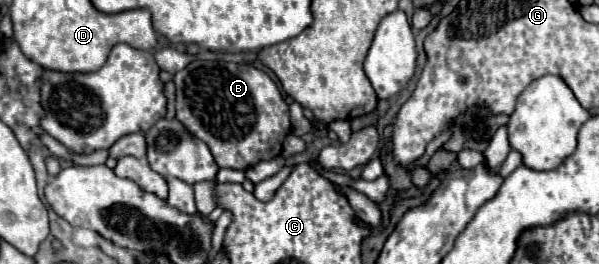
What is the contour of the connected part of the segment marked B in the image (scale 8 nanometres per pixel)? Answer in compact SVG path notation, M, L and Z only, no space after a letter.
M195 59L183 71L177 71L173 77L177 87L177 119L185 129L207 143L219 167L247 169L263 159L273 159L281 155L285 137L291 133L289 107L283 101L283 95L275 81L261 69L251 65L237 65L217 59Z

